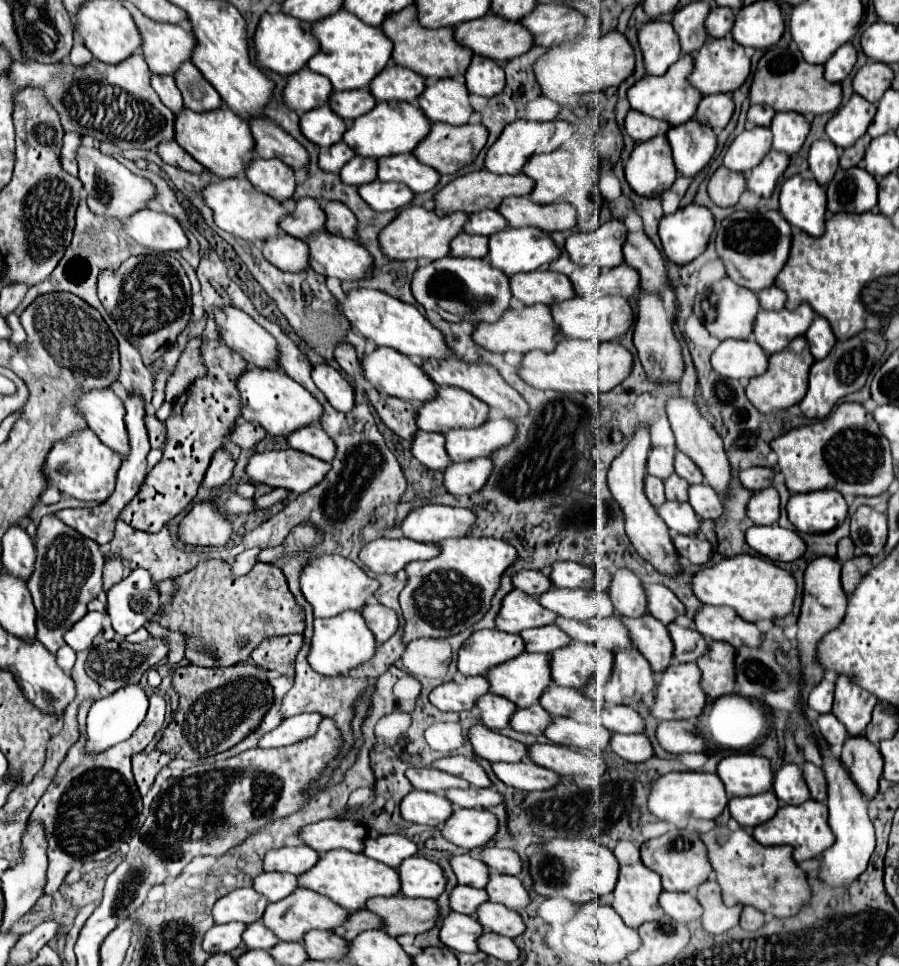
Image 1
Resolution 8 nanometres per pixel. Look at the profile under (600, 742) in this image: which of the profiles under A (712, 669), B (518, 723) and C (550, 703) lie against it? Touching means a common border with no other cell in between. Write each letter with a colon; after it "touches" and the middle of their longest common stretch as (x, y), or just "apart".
A: apart
B: touches (548, 725)
C: touches (562, 715)

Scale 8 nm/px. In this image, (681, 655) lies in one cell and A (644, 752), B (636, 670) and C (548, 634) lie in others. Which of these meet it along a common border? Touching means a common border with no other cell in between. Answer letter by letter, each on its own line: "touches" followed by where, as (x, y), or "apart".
A: apart
B: apart
C: apart

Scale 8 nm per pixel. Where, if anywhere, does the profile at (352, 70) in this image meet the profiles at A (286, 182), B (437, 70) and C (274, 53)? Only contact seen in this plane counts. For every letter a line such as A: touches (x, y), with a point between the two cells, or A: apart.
A: apart
B: touches (390, 40)
C: touches (318, 45)

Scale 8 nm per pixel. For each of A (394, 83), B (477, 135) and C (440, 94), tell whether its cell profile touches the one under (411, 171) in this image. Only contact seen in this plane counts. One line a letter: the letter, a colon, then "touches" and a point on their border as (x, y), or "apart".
A: apart
B: touches (425, 164)
C: apart

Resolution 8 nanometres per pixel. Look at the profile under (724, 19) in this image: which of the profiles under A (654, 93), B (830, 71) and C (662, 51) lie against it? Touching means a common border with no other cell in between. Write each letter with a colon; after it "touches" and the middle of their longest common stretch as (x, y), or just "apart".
A: apart
B: apart
C: apart

